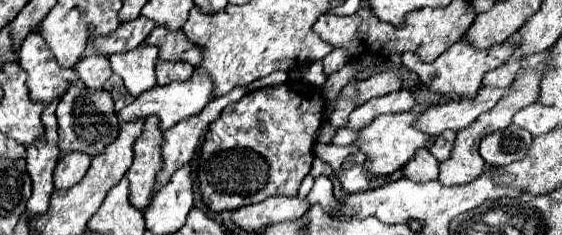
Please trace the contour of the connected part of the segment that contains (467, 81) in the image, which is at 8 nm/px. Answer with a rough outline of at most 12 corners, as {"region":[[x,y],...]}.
{"region":[[509,38],[479,50],[457,40],[431,64],[401,56],[429,90],[471,98],[483,74],[507,62],[519,44]]}

